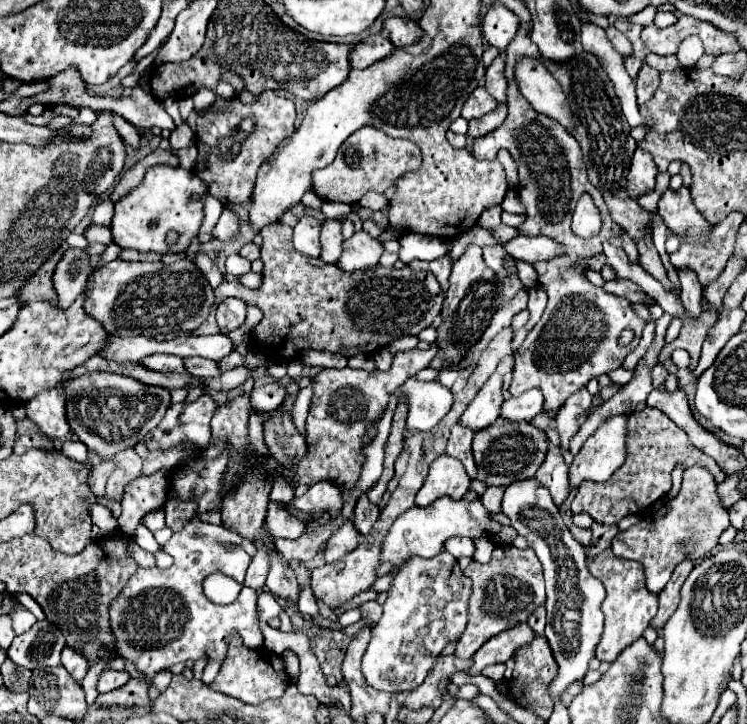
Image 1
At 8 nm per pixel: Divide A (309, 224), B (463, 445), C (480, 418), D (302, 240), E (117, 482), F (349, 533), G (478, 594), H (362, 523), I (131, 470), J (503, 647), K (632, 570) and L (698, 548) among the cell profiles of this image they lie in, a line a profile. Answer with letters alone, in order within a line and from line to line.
A D
B
C
E I
F
G
H
J
K
L

